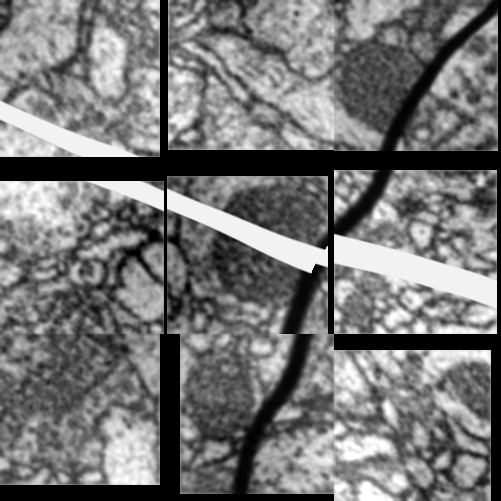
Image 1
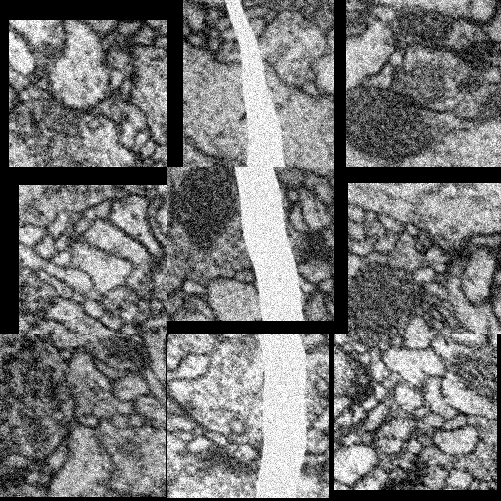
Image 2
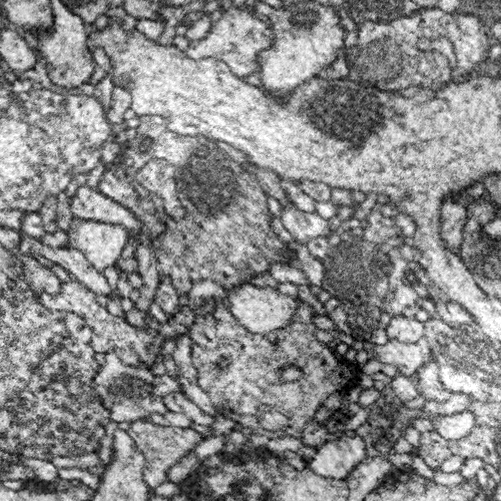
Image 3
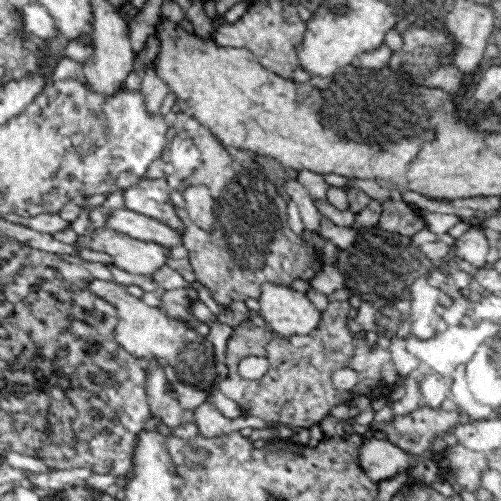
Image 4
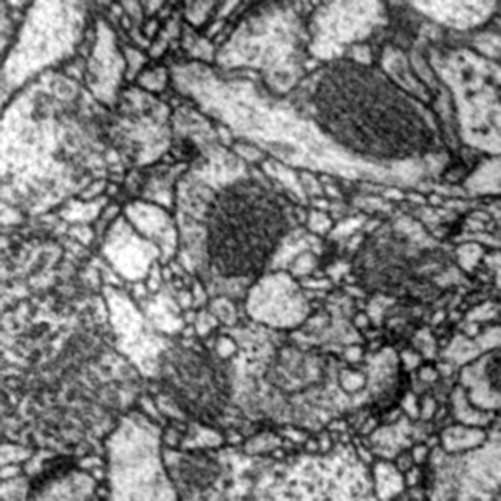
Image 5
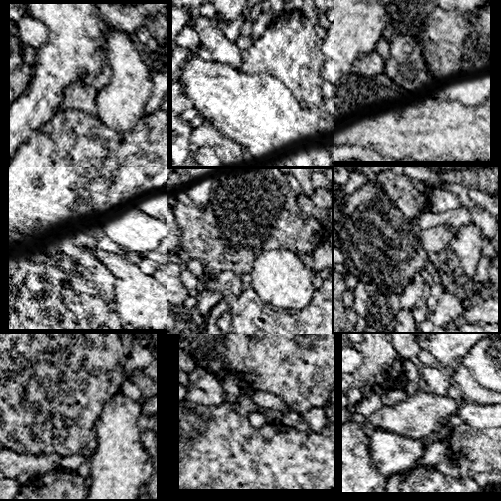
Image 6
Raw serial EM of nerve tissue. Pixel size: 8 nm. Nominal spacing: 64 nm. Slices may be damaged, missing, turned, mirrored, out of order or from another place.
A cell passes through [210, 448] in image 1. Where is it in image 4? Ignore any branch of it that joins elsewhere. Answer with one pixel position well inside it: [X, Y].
[211, 423]

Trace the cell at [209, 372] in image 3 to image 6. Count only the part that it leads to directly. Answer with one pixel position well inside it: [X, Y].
[298, 356]

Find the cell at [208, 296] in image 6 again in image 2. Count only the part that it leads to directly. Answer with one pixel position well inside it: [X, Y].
[157, 334]

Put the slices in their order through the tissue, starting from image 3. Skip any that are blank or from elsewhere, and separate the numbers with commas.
3, 2, 4, 6, 5, 1

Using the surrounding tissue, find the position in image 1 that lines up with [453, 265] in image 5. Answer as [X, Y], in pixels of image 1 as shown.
[405, 244]

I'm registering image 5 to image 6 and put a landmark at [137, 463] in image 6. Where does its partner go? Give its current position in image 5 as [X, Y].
[161, 486]

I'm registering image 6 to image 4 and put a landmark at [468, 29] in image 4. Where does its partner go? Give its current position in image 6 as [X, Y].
[448, 33]

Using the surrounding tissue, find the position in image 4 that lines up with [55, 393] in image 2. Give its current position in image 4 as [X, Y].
[129, 400]

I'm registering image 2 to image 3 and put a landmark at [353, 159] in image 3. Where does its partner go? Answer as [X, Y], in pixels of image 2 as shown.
[391, 189]

